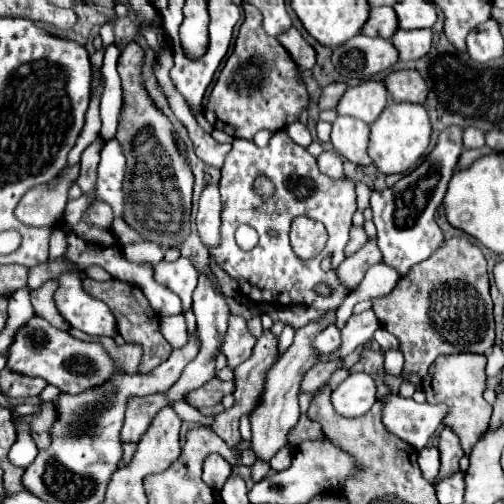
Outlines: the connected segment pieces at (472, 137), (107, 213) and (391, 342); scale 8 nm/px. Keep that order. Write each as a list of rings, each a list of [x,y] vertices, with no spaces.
[[[467,128],[463,132],[463,146],[465,148],[481,148],[485,146],[485,134],[477,128]]]
[[[94,201],[88,208],[87,214],[89,214],[89,216],[85,216],[85,218],[87,218],[89,224],[93,224],[93,226],[97,226],[97,228],[107,228],[107,230],[111,228],[114,216],[108,204]]]
[[[379,328],[379,330],[375,332],[375,340],[379,342],[379,346],[381,346],[383,350],[389,350],[389,348],[399,348],[397,338],[395,338],[393,334],[385,332],[385,328]]]

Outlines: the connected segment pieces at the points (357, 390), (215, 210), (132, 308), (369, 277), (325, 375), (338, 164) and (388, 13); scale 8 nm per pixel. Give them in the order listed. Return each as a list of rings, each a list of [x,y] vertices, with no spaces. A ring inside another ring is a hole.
[[[351,374],[331,394],[335,412],[345,418],[363,416],[375,402],[375,382],[369,374]]]
[[[207,184],[201,194],[197,212],[197,232],[207,248],[219,244],[219,224],[221,224],[219,214],[221,214],[219,186]]]
[[[83,278],[83,290],[109,306],[109,310],[115,314],[117,330],[119,330],[119,334],[123,336],[125,342],[133,342],[133,344],[143,346],[143,358],[141,358],[141,364],[139,364],[139,374],[149,374],[153,368],[157,368],[161,362],[165,362],[169,358],[171,346],[167,344],[167,340],[159,332],[159,318],[153,312],[153,308],[149,308],[147,298],[143,296],[143,292],[137,286],[121,282],[117,278],[111,278],[107,282]]]
[[[383,262],[377,264],[377,266],[373,266],[373,268],[369,268],[367,274],[365,274],[365,278],[363,278],[363,282],[357,288],[357,292],[353,292],[351,296],[347,296],[345,304],[341,304],[339,310],[337,310],[336,326],[340,330],[344,327],[345,322],[351,316],[353,306],[357,302],[361,302],[363,298],[381,298],[381,296],[387,296],[395,288],[395,284],[399,280],[397,274],[399,272],[395,268],[389,268],[389,264],[383,264]]]
[[[339,362],[337,364],[317,364],[313,366],[305,376],[303,376],[303,382],[301,382],[301,392],[315,392],[319,390],[333,374],[333,370],[339,368]]]
[[[323,152],[323,154],[319,156],[317,164],[319,164],[319,170],[321,170],[325,176],[329,176],[329,178],[333,178],[333,180],[343,180],[343,178],[345,178],[343,162],[341,162],[341,158],[339,158],[335,152]]]
[[[371,8],[369,18],[361,28],[361,34],[391,38],[395,30],[397,30],[397,16],[393,8]]]

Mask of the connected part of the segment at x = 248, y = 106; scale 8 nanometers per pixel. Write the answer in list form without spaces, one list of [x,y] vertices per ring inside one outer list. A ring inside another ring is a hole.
[[[243,4],[243,12],[245,12],[245,20],[239,28],[233,54],[227,58],[227,62],[219,74],[219,80],[209,96],[209,102],[205,106],[205,118],[219,130],[225,130],[229,134],[235,132],[235,138],[253,140],[253,136],[259,130],[277,132],[277,130],[285,128],[287,124],[295,122],[299,118],[299,112],[303,108],[307,108],[309,94],[307,94],[305,86],[299,82],[297,66],[289,60],[289,54],[277,44],[277,38],[271,38],[263,32],[261,12],[257,12],[257,8],[253,8],[251,4]]]

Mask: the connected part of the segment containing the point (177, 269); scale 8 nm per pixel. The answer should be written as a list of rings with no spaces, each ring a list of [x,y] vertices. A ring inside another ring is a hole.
[[[179,258],[175,262],[159,262],[155,266],[155,280],[173,290],[183,302],[183,314],[193,304],[193,290],[197,286],[197,270],[191,266],[187,258]]]

